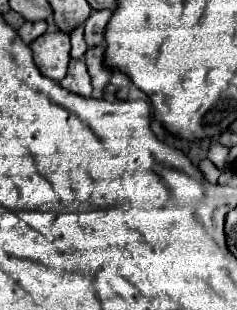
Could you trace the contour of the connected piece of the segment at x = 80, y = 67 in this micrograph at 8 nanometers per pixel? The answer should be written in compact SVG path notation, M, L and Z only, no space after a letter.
M71 60L69 62L69 72L67 76L59 82L63 88L81 94L81 96L91 96L93 86L91 86L91 76L87 72L85 60Z

